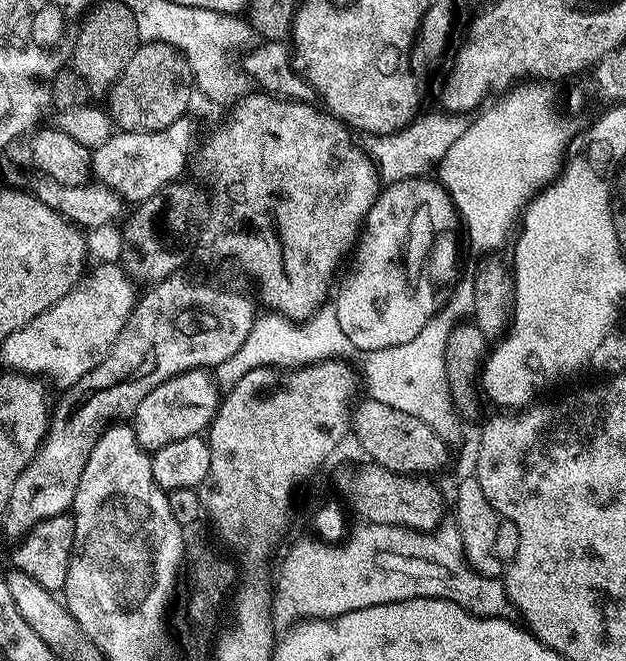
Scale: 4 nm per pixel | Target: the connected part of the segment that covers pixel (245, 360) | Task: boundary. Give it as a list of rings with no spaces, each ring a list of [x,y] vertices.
[[[321,310],[315,316],[308,317],[303,322],[287,320],[284,316],[275,314],[257,315],[252,321],[250,334],[230,358],[226,358],[214,369],[214,379],[221,389],[233,388],[246,374],[259,368],[275,368],[277,370],[295,370],[305,368],[308,364],[332,362],[340,358],[350,341],[342,334],[342,326],[338,326],[335,311]]]

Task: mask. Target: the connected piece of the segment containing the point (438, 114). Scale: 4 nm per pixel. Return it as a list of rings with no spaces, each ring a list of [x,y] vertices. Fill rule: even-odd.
[[[425,111],[417,115],[415,120],[411,120],[405,128],[399,128],[389,136],[377,136],[367,145],[371,152],[376,152],[380,156],[381,166],[390,184],[420,178],[431,173],[428,171],[431,168],[433,171],[439,165],[444,159],[446,150],[450,150],[450,146],[454,146],[454,142],[458,142],[458,138],[462,138],[462,134],[467,130],[470,120],[465,113],[435,111],[428,113]]]

